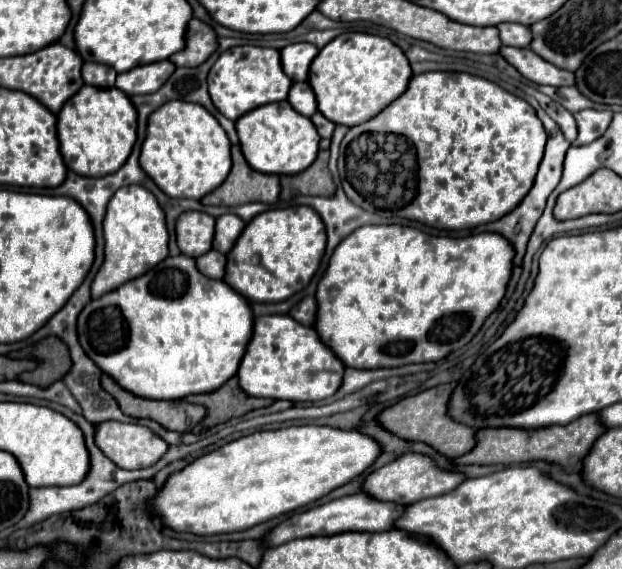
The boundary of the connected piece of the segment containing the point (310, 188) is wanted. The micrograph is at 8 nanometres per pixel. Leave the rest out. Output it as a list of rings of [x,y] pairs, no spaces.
[[[321,149],[311,167],[307,167],[305,171],[301,171],[297,175],[281,177],[283,199],[291,199],[295,193],[323,195],[323,197],[333,195],[335,193],[335,183],[331,179],[329,169],[327,169],[327,161],[329,161],[329,151]]]

